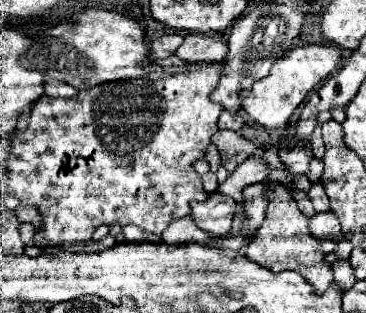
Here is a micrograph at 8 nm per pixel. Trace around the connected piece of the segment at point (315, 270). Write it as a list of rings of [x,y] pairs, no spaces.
[[[269,182],[271,186],[271,200],[267,206],[267,216],[259,228],[259,234],[249,242],[247,246],[247,258],[251,258],[253,262],[257,262],[259,266],[267,266],[267,270],[271,272],[283,272],[283,270],[299,270],[299,274],[311,282],[311,286],[315,286],[315,294],[323,294],[329,288],[329,278],[319,278],[321,276],[321,268],[319,262],[309,262],[309,260],[297,260],[297,256],[293,256],[293,238],[301,238],[309,236],[309,232],[305,232],[307,226],[307,218],[303,218],[301,210],[297,208],[291,192],[287,186],[279,184],[279,182]]]

